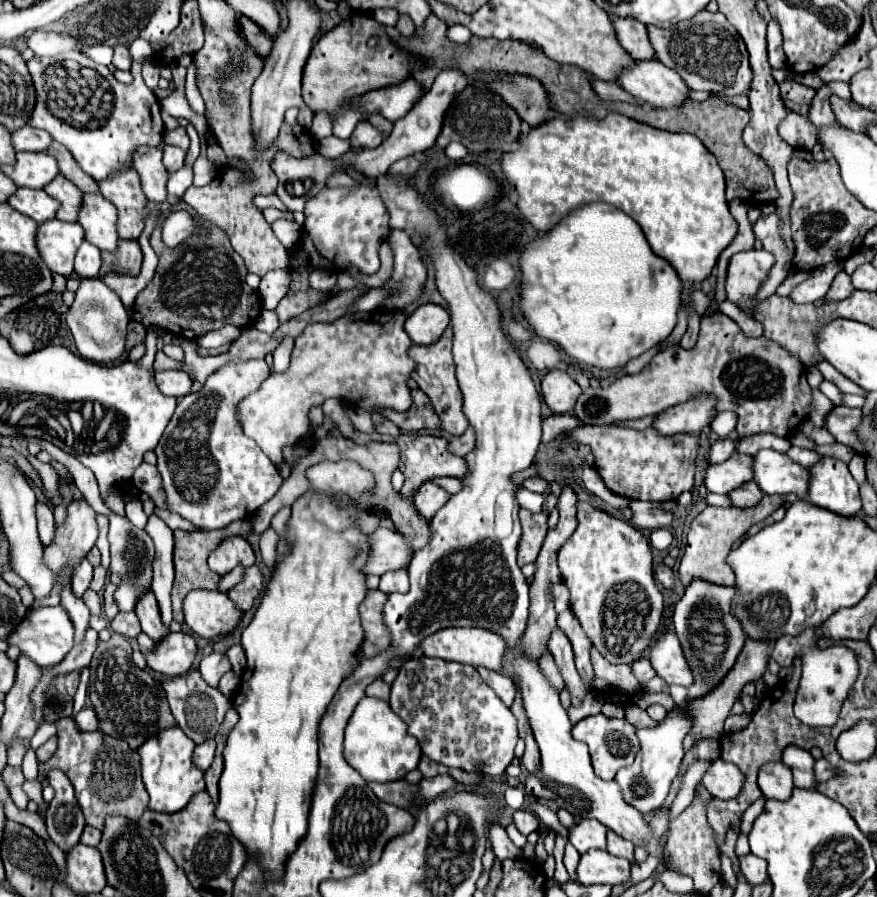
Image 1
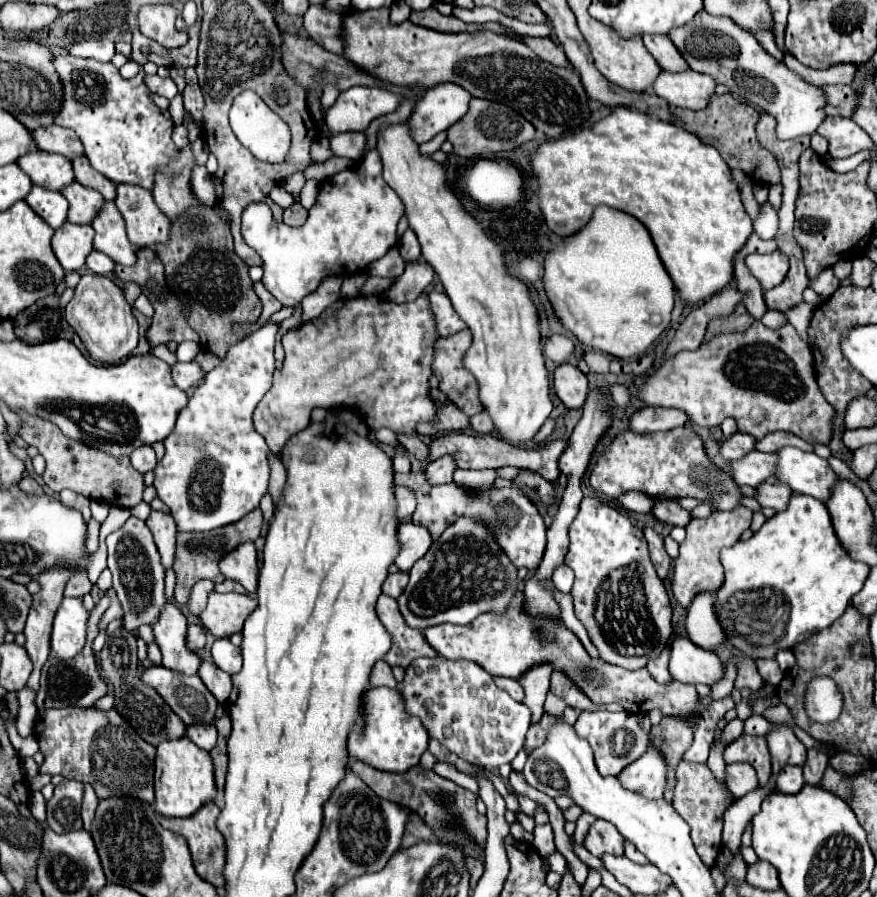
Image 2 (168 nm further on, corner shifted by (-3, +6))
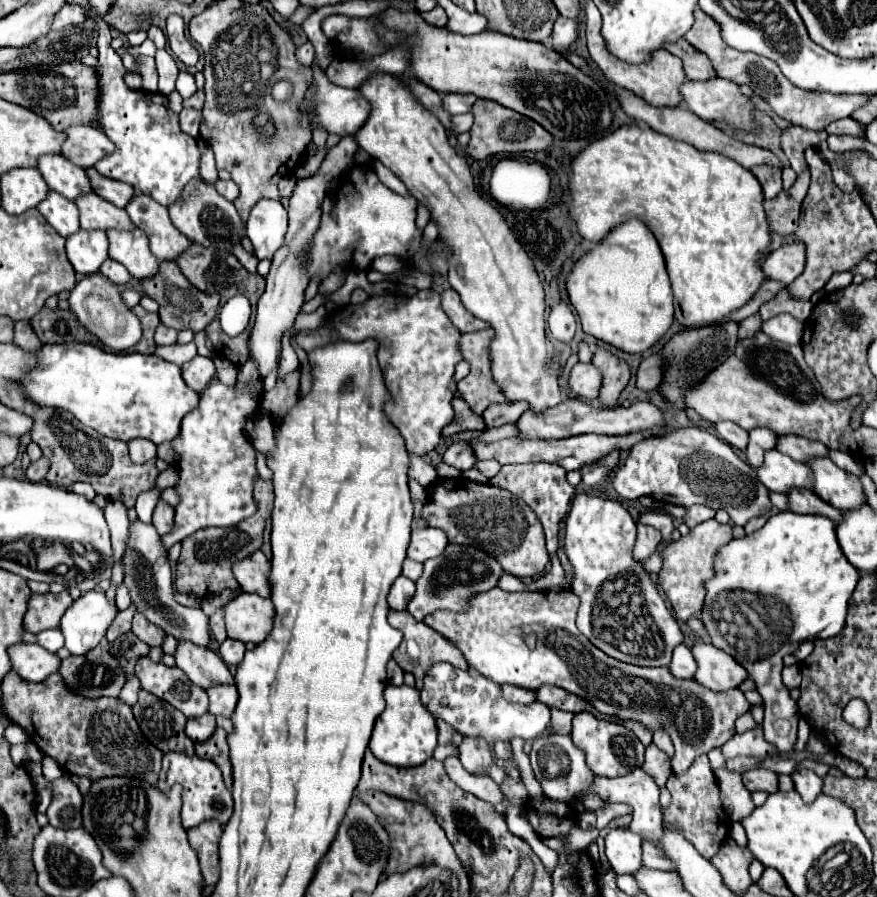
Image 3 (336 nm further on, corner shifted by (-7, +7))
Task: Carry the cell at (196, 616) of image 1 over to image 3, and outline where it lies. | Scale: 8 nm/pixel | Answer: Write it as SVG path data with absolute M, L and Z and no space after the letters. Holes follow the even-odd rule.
M239 594L225 606L227 636L259 644L271 632L273 602L257 594Z

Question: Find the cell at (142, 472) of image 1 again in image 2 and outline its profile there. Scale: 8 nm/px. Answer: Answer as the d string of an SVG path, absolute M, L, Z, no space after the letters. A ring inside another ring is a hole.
M141 445L141 447L137 447L137 449L131 453L131 465L133 465L137 471L141 471L141 473L153 471L153 469L155 469L155 463L157 463L155 451L153 451L153 447L149 447L149 445Z

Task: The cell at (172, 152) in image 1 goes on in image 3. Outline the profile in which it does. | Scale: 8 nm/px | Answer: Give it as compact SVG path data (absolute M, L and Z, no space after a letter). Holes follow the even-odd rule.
M183 110L179 114L179 122L181 122L181 130L189 136L199 136L199 124L201 124L201 112L195 110Z

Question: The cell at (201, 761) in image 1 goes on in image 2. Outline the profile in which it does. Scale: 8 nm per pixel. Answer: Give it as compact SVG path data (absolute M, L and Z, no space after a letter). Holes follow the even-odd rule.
M195 723L195 725L187 727L187 737L197 747L201 747L205 751L211 751L211 747L217 741L217 729L215 729L215 725L199 725L199 723Z

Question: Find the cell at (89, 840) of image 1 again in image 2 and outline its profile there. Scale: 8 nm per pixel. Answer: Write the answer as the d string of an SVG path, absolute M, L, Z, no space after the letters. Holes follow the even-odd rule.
M85 783L83 787L85 787L85 791L83 791L81 817L83 817L83 825L85 825L85 829L89 831L89 827L91 827L91 821L93 821L93 811L97 809L97 803L99 803L99 799L97 799L97 795L95 795L93 787L89 787L89 783Z

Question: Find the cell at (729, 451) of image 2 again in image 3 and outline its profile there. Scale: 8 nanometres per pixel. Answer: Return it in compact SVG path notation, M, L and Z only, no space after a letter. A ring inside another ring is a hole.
M755 428L749 432L749 444L745 448L745 458L747 462L757 468L763 464L763 454L765 450L775 448L777 436L771 430L763 430L763 428Z

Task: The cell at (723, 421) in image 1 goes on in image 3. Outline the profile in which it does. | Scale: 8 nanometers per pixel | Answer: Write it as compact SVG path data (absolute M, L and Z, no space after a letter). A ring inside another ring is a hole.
M719 422L715 428L717 428L719 436L721 436L727 444L731 444L733 448L745 450L745 446L747 446L747 432L741 430L737 424L733 424L733 422Z

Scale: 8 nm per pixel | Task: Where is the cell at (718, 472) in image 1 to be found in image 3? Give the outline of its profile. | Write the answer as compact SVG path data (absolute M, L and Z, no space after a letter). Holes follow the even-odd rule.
M769 450L765 454L765 462L755 468L755 474L771 492L787 492L793 486L811 486L809 468L777 450Z

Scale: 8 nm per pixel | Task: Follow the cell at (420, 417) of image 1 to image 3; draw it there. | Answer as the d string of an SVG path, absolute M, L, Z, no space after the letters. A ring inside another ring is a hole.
M453 398L453 410L455 410L455 418L447 428L443 428L443 436L451 436L463 430L479 430L479 432L485 430L483 418L471 412L471 408L463 402L463 398Z

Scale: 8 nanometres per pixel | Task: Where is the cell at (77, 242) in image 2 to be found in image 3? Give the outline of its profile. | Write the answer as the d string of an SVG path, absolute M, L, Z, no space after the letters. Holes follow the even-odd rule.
M79 230L67 238L65 250L77 274L89 276L107 260L107 234L101 230Z

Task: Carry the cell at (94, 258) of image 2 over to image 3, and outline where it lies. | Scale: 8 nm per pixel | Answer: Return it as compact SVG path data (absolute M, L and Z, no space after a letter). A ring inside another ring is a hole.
M107 258L107 260L103 262L103 266L101 266L99 272L101 272L105 278L109 278L111 282L115 282L115 284L127 284L127 282L131 280L131 274L127 272L127 268L125 268L123 264L111 260L111 258Z

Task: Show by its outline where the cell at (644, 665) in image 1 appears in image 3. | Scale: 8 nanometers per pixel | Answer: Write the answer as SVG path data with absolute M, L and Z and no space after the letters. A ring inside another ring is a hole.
M679 644L675 650L673 650L673 658L671 658L671 664L667 666L669 672L675 676L675 678L693 678L695 674L695 660L691 656L691 650L683 644Z

